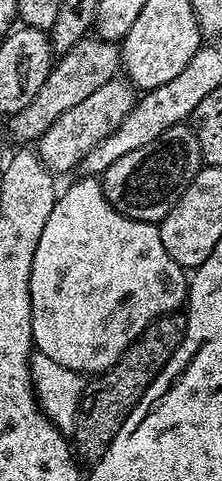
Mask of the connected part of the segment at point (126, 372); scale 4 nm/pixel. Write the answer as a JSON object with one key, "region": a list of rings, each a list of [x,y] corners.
{"region":[[[180,312],[163,314],[154,319],[109,370],[95,375],[85,385],[84,394],[80,398],[80,410],[76,414],[76,429],[70,434],[74,453],[81,463],[95,464],[102,460],[102,456],[106,456],[114,436],[118,436],[130,412],[134,412],[138,400],[146,396],[146,388],[150,388],[150,384],[158,380],[162,368],[170,364],[170,356],[174,356],[182,344],[187,327],[187,317]]]}

